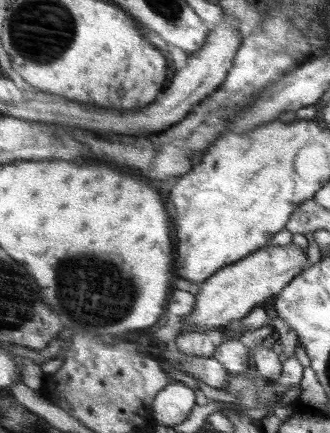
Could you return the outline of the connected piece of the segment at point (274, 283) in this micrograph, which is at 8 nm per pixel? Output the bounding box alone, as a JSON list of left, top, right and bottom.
[176,243,308,334]

